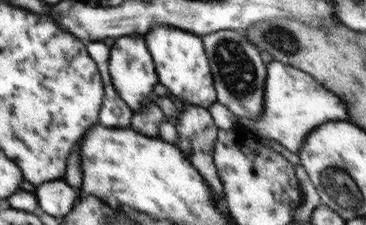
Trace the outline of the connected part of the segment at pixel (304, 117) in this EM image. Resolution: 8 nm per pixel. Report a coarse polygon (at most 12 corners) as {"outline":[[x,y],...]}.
{"outline":[[267,66],[263,111],[241,125],[296,154],[349,108],[313,76]]}

